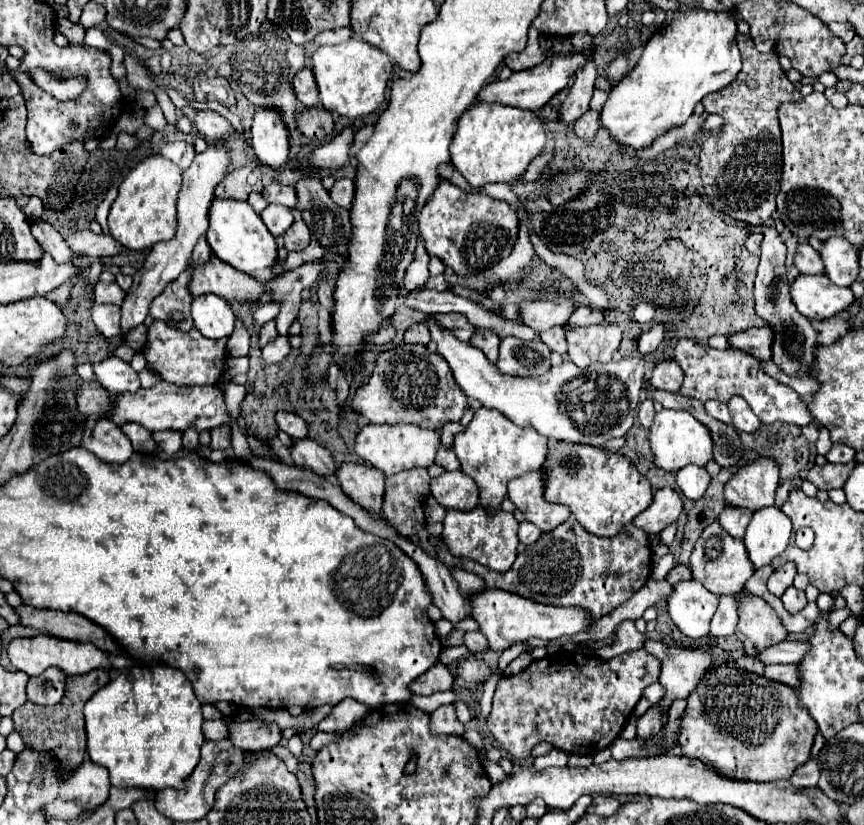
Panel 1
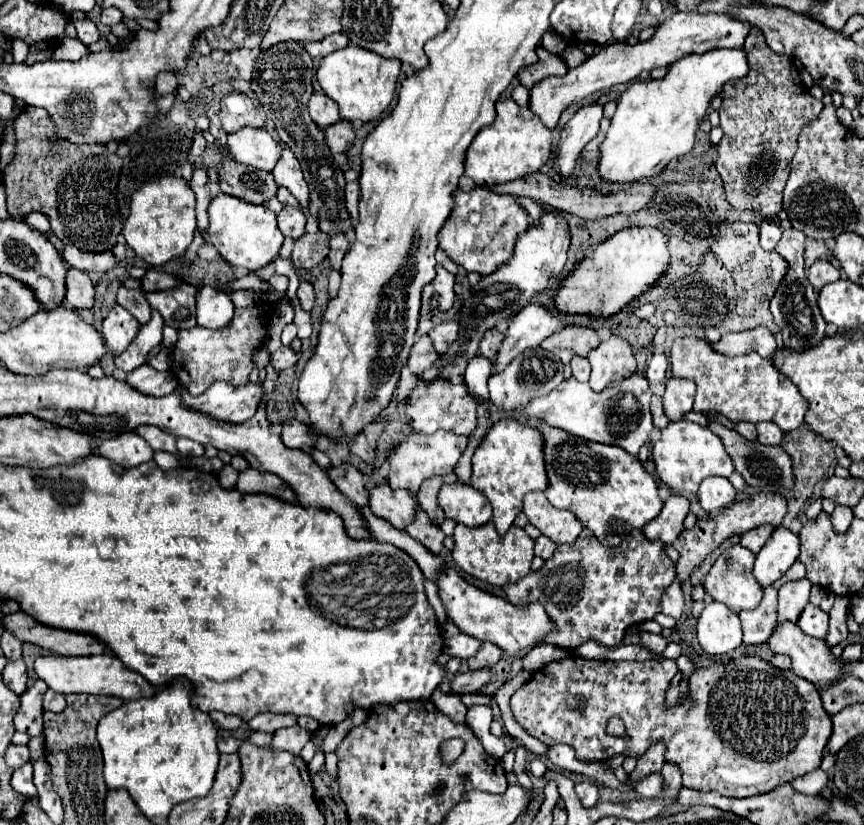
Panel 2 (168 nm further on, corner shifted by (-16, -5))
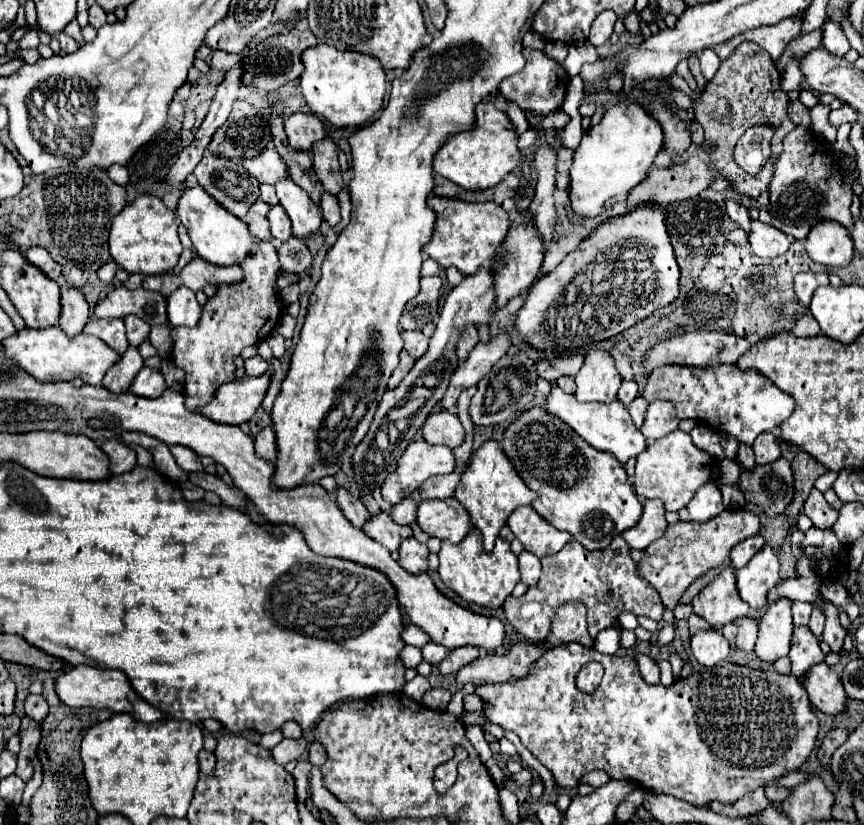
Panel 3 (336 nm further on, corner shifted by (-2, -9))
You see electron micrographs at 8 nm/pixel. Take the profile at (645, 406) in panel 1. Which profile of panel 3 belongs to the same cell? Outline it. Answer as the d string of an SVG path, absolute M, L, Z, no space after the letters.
M636 397L636 399L630 403L628 413L632 415L632 421L634 421L636 427L640 427L640 425L644 423L644 413L646 413L646 409L648 409L648 405L644 403L642 397Z

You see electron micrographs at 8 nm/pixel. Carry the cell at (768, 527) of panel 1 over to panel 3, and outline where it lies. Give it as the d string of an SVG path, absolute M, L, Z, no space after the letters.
M766 545L750 563L736 571L736 587L740 597L752 607L762 609L766 607L768 591L778 583L778 557L776 553Z

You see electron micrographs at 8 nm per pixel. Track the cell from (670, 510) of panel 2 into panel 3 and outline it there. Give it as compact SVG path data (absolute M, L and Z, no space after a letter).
M658 499L644 501L644 511L640 521L622 533L624 541L632 549L646 549L650 543L660 539L666 531L666 519L664 519L664 507L658 503Z

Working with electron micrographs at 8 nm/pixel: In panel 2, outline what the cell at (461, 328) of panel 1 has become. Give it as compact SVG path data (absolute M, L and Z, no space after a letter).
M448 321L448 323L436 325L428 335L430 335L436 351L438 351L438 353L444 353L444 351L450 349L452 343L458 339L458 333L460 333L460 323Z

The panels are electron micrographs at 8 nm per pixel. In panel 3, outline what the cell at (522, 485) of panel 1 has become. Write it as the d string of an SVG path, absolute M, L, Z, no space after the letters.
M528 505L518 507L518 511L508 517L508 527L524 549L536 557L554 555L572 539L570 533L558 531Z

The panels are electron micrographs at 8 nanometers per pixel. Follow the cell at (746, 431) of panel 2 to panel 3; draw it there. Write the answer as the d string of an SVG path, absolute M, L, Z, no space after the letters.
M740 445L740 451L738 451L738 463L746 469L746 471L752 471L754 469L754 453L752 453L752 447L742 447Z

